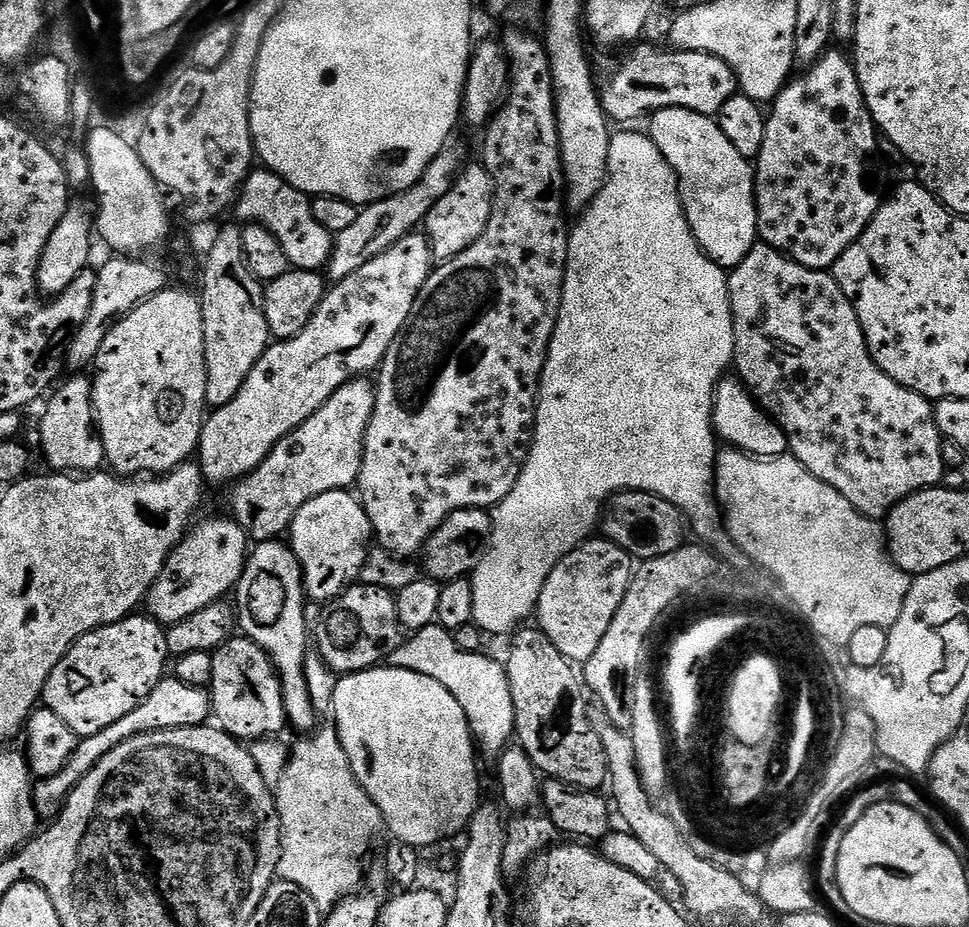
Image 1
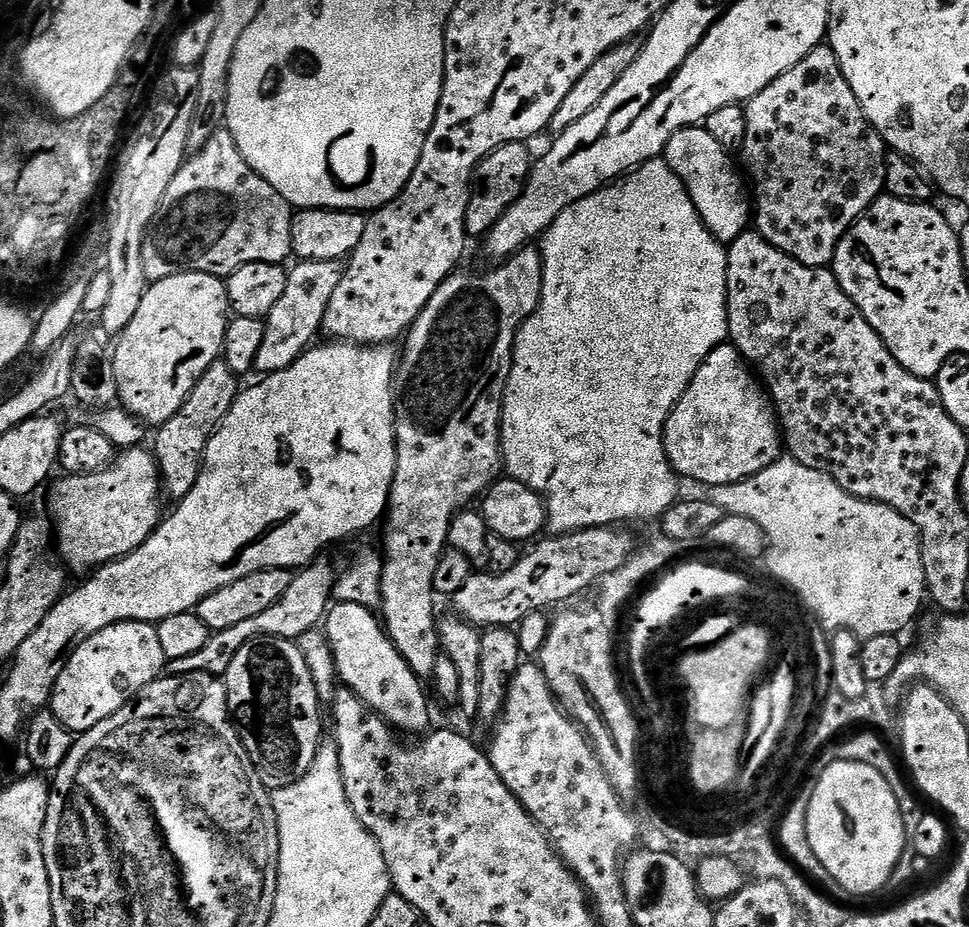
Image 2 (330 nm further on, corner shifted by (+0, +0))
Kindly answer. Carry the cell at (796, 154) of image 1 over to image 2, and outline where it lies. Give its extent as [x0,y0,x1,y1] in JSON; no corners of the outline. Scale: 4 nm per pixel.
[742,46,886,268]

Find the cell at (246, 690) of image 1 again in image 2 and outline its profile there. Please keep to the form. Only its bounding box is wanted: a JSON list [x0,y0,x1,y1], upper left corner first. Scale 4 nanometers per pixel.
[224,636,321,790]

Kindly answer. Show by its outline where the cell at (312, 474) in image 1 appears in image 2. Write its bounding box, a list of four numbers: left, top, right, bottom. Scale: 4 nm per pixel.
[48,446,162,574]

